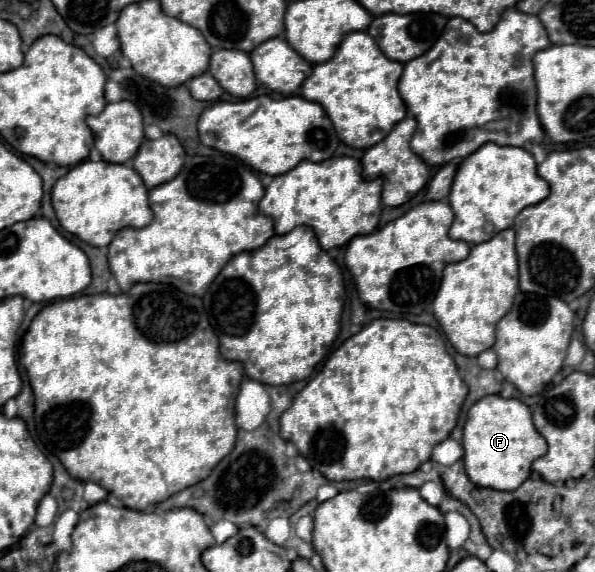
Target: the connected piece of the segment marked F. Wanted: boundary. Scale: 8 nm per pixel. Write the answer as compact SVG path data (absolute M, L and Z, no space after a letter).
M497 394L477 400L467 414L463 428L463 462L469 480L481 488L509 492L519 488L531 474L531 464L547 452L545 440L535 432L529 408L517 398L501 398Z

